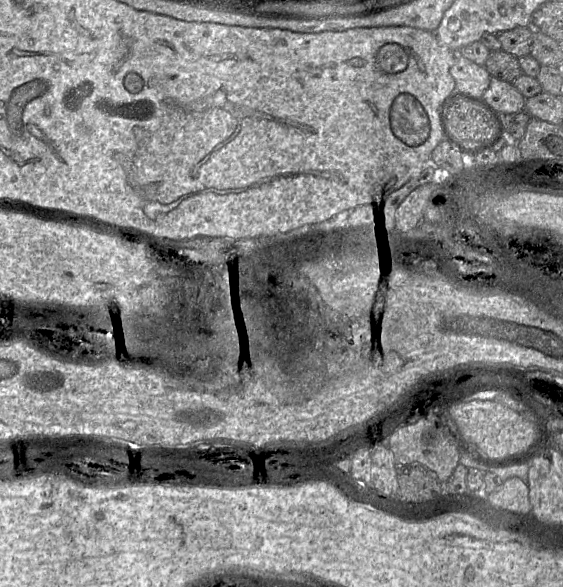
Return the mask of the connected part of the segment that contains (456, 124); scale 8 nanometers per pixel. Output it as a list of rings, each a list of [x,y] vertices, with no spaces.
[[[457,99],[444,109],[449,134],[467,149],[493,141],[498,133],[497,123],[484,107]]]

